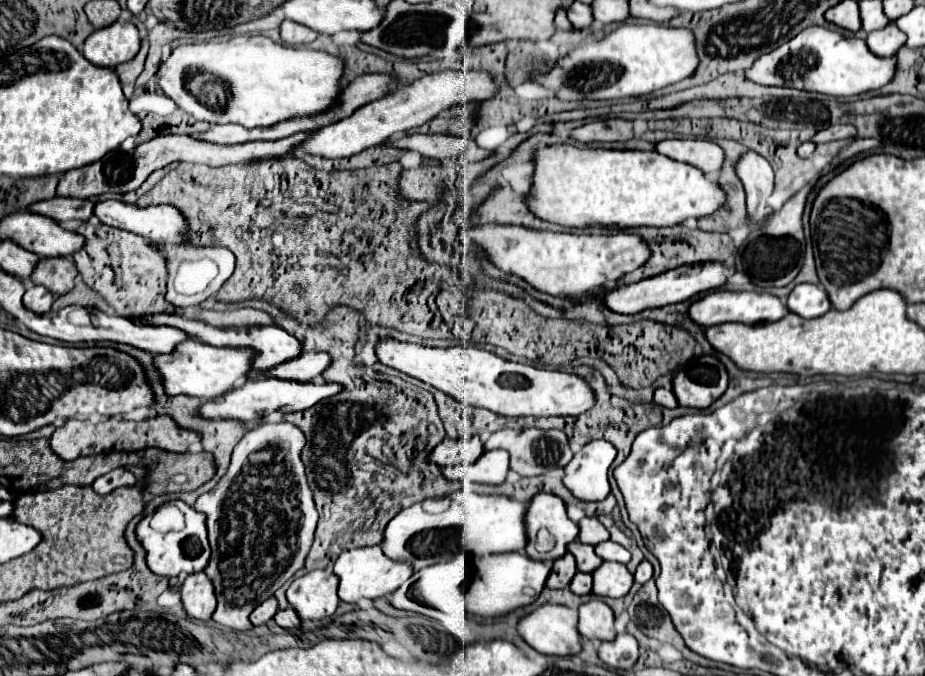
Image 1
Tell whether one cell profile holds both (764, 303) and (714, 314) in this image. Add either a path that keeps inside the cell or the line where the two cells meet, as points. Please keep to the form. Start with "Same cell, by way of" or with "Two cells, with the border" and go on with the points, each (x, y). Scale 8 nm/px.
Same cell, by way of (739, 308)

